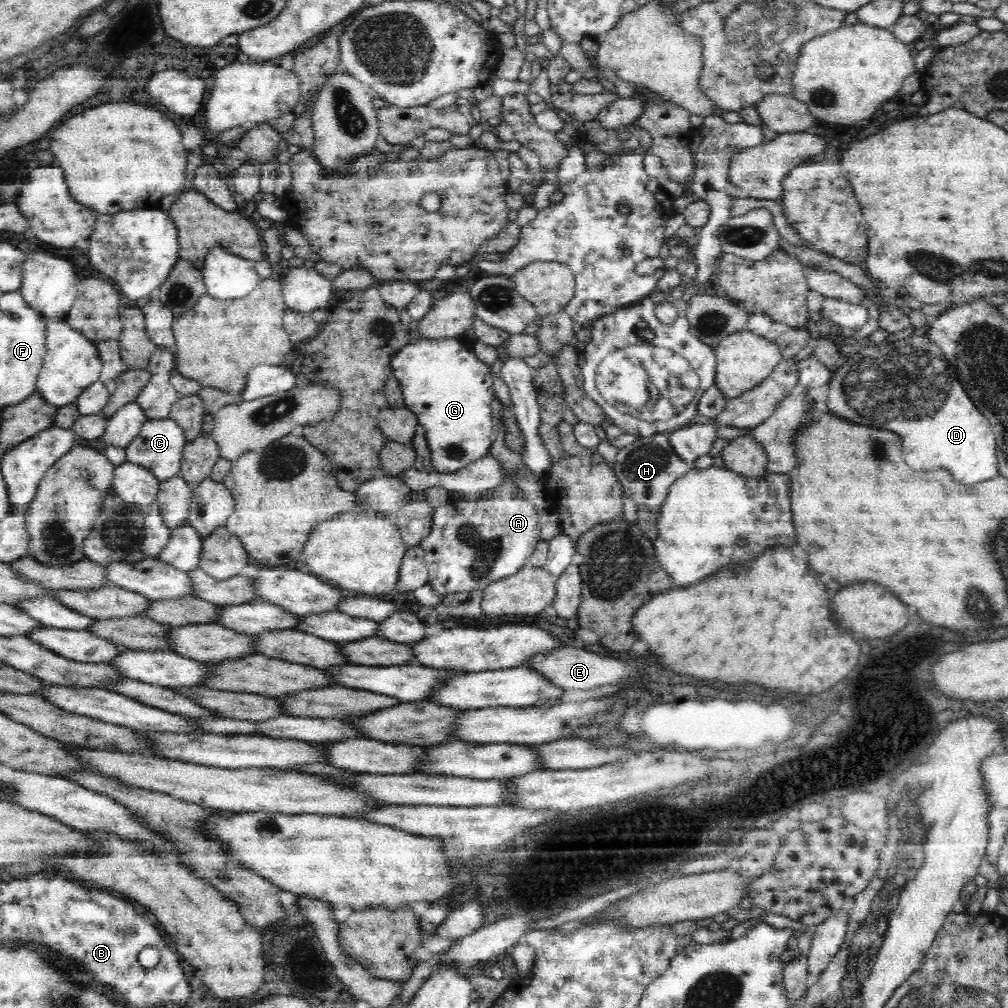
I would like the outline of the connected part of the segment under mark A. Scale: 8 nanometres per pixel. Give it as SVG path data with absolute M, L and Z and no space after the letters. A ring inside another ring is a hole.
M490 496L480 500L461 500L453 497L448 504L434 509L432 530L420 542L425 550L425 560L429 573L429 583L441 595L453 592L483 591L490 583L521 571L528 564L536 546L543 540L540 533L539 512L522 496Z

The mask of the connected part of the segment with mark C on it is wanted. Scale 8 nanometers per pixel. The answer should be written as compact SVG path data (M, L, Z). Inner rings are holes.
M163 417L162 420L147 419L142 428L139 429L138 436L128 444L125 449L127 460L132 464L140 464L148 468L159 482L164 482L172 476L177 476L181 469L183 450L186 446L185 432L178 426L176 420Z

